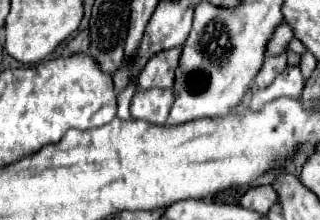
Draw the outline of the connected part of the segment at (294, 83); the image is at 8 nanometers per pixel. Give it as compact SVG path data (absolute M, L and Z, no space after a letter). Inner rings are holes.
M288 65L268 87L252 87L252 101L250 109L260 111L262 105L266 105L270 99L278 99L282 95L294 99L294 95L300 95L304 89L304 77L300 73L298 65Z

